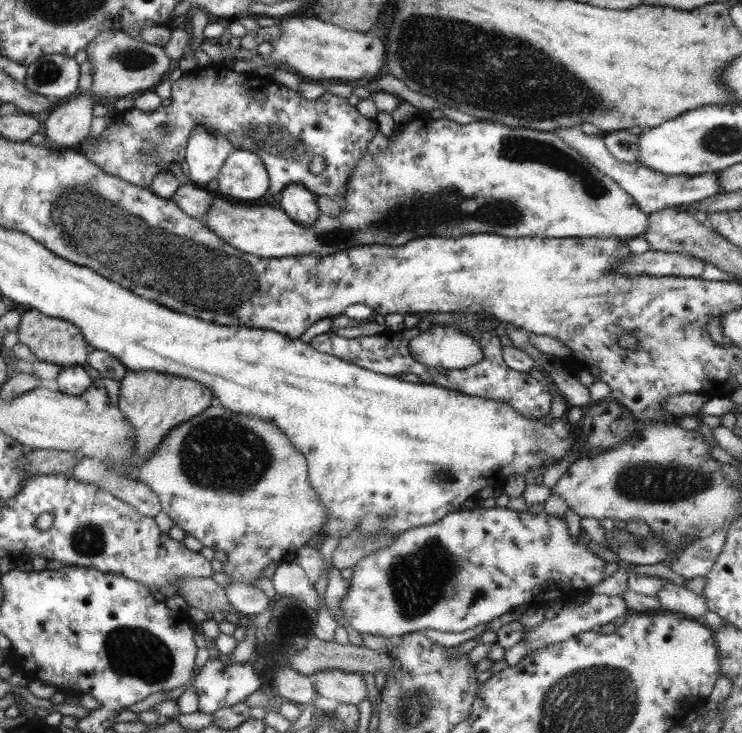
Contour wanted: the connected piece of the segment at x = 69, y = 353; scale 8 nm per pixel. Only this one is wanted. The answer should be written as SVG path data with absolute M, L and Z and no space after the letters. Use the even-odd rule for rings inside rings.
M29 310L19 318L19 328L17 328L17 338L21 344L29 346L31 354L37 358L37 362L47 362L47 364L55 364L59 368L69 368L69 366L87 366L89 358L87 358L87 340L83 340L85 336L81 336L81 330L67 322L67 320L57 320L57 318L49 318L41 312Z

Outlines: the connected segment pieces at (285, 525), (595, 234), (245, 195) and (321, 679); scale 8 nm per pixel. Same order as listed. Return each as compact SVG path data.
M213 404L203 414L167 432L153 456L135 466L133 478L159 496L161 510L185 536L193 536L203 548L227 554L223 574L229 578L229 584L241 582L251 586L255 578L261 578L261 570L267 564L291 562L299 548L323 534L327 514L321 510L319 494L311 488L307 470L305 456L295 450L291 440L275 424Z
M419 112L407 126L403 132L399 132L399 136L385 148L385 152L377 154L375 158L365 154L357 164L355 170L351 172L351 180L347 180L345 186L345 198L343 198L343 212L339 212L339 216L327 216L321 212L321 216L317 218L317 222L313 226L295 226L289 216L283 210L275 210L275 208L245 208L245 206L231 206L229 202L217 198L217 194L213 194L211 204L209 204L209 212L203 218L205 226L209 226L209 230L213 230L213 234L217 234L217 238L221 238L221 242L233 246L235 250L241 250L243 254L249 254L253 258L269 258L269 260L281 260L287 256L299 258L299 256L331 256L335 252L347 252L351 248L359 248L359 246L373 246L373 244L383 244L383 246L403 246L409 240L417 240L417 238L425 238L425 236L461 236L461 234L491 234L491 236L505 236L505 238L547 238L547 240L619 240L619 242L629 242L635 238L643 238L647 226L649 226L649 214L645 214L635 200L619 188L619 184L615 184L611 178L603 176L597 168L593 168L587 160L583 160L583 156L579 156L573 148L569 148L567 144L561 142L561 138L557 138L553 132L535 132L529 128L509 128L503 124L493 124L493 122L471 122L471 124L455 124L447 118L443 120L433 120L429 116L429 112Z
M233 150L217 176L221 196L255 200L269 190L269 172L255 152Z
M323 670L309 678L313 682L313 690L317 692L317 696L335 700L337 704L359 706L363 700L367 700L365 682L361 674L341 672L341 670Z

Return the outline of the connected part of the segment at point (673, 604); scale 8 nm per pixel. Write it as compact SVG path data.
M667 582L659 590L657 598L659 598L659 604L663 606L665 612L681 614L681 616L685 616L687 620L693 620L693 622L703 622L705 614L709 612L707 600L703 596L695 596L685 586L677 586L677 584L671 584L671 582Z

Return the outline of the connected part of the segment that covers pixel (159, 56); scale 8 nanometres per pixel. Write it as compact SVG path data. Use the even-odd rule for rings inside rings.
M101 32L89 46L87 46L87 60L91 64L91 94L103 98L127 98L127 94L141 92L153 88L161 76L169 70L169 56L161 46L145 44L141 40L129 38L125 32Z

